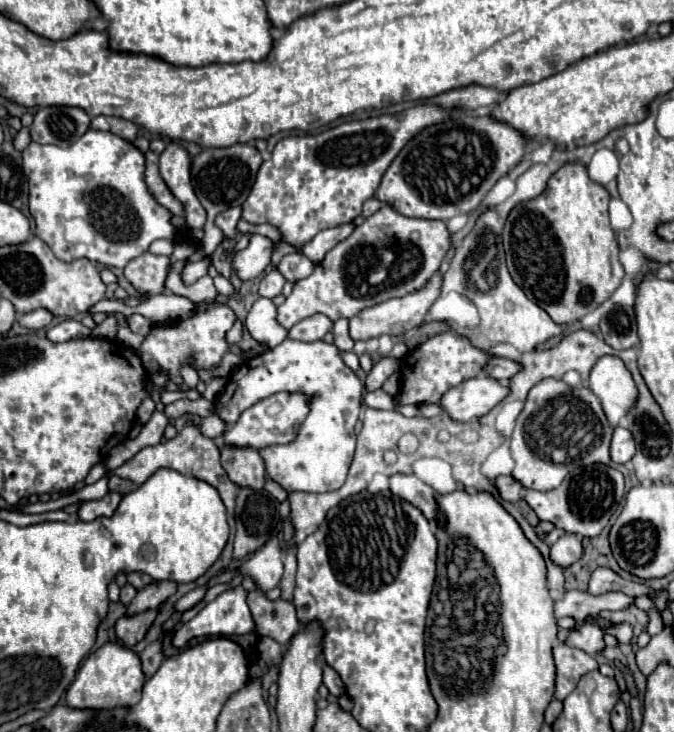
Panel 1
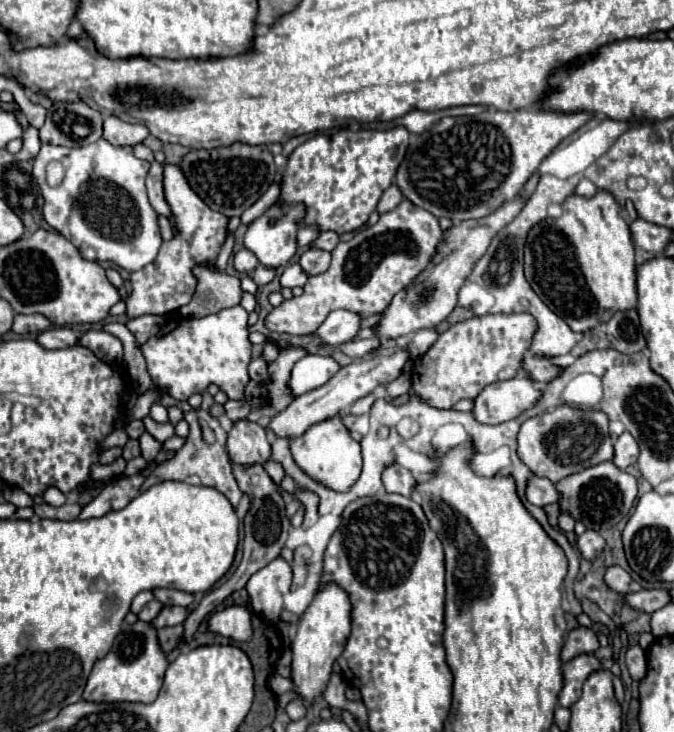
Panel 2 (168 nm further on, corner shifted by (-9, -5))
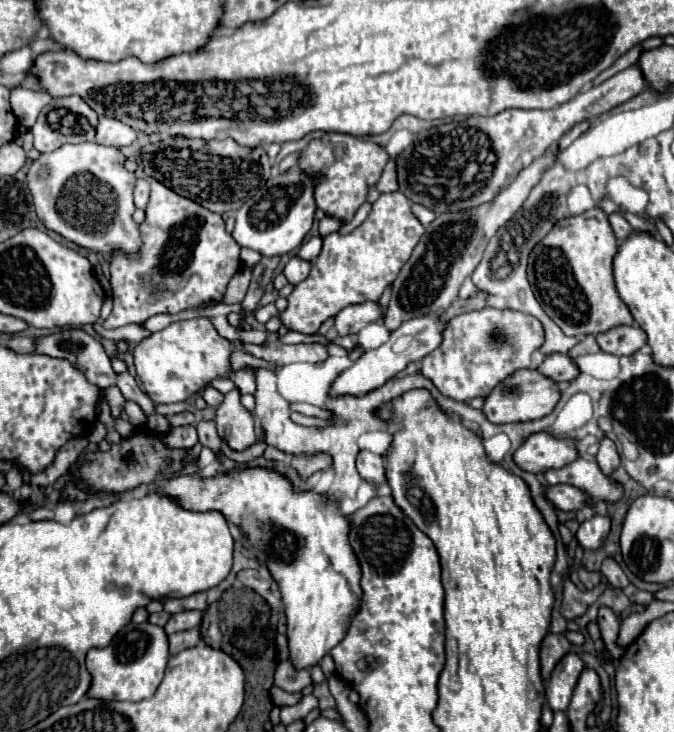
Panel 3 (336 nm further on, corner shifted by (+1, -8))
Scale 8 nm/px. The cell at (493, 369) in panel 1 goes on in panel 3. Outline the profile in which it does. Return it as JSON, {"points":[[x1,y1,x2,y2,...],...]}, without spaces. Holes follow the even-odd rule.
{"points":[[554,353,554,355,548,355,546,361,538,367,538,371,554,381,572,381,578,377,578,367,576,363,572,361,570,355,560,355,560,353]]}

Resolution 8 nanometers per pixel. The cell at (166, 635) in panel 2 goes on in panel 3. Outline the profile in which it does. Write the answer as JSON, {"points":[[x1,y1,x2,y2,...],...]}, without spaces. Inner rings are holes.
{"points":[[194,627,190,631,180,631,180,633,170,635,168,641,170,641,170,655,178,655,180,651,184,651,188,647,198,645,202,641,202,637,200,637,200,629]]}

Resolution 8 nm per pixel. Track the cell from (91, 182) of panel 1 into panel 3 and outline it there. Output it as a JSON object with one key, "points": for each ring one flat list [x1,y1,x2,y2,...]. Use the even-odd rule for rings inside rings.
{"points":[[68,143,52,153,44,153,28,171,28,187,34,197,38,219,46,229,86,249,108,253,122,249,128,255,136,255,140,247,138,225,132,221,136,209,132,201,136,177,124,169,124,159,120,149,98,143],[42,167,48,167,44,179,38,177]]}

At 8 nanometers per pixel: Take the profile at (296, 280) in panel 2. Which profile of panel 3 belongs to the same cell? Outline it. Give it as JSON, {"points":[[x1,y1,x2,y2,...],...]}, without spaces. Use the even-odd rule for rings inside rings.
{"points":[[296,255,296,257,292,257,292,259,288,261,288,265,284,267,284,275,288,277,288,281,290,281,292,285,298,285,300,281,304,281,304,279,308,277,310,267,312,267,312,263,308,263,306,259,300,259,300,257]]}

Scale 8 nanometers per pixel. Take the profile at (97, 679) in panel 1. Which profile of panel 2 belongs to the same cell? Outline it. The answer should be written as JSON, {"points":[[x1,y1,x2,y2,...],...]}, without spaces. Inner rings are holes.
{"points":[[138,620,130,626,124,626,124,630,116,636,110,652,94,664,82,698,86,702,142,702,142,704,150,704,156,700,156,696,160,692,166,668,168,668,166,654,158,646,156,630,148,622]]}

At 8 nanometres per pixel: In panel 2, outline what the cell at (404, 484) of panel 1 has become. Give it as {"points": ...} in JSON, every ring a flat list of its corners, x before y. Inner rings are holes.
{"points":[[394,464,394,466,390,466,390,468,384,470,382,482,384,482,386,492,402,494,402,496,406,496,406,498,412,496,414,488,416,488,416,484,418,484,416,478,414,478,408,470,404,470,402,466,398,466,398,464]]}

